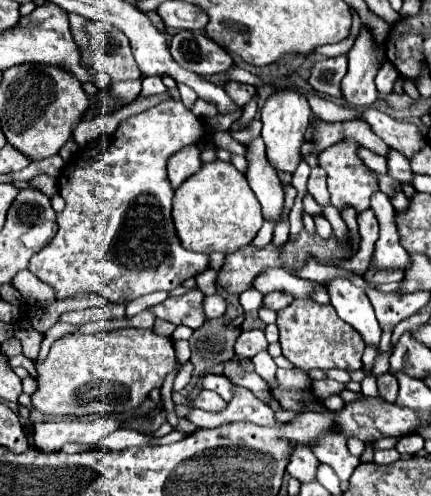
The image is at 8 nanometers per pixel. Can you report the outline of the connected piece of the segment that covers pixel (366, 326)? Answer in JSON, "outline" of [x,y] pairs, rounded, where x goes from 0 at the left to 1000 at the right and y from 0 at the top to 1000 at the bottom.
{"outline":[[[803,558],[756,567],[752,583],[766,595],[766,615],[780,623],[784,639],[817,655],[845,679],[849,692],[877,704],[886,663],[849,591]]]}

